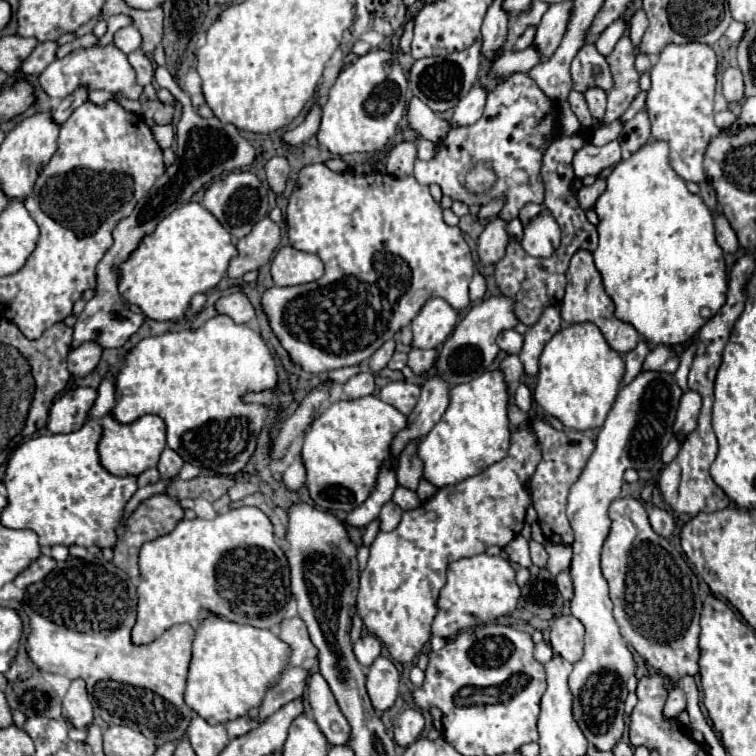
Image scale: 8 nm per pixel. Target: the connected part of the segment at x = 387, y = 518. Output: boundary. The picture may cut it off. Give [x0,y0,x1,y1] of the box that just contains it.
[379,502,403,532]

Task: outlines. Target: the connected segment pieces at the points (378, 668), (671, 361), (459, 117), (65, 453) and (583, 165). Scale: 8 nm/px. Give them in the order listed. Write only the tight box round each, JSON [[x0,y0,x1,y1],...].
[[367,656,399,710],[643,344,679,372],[449,82,487,128],[1,420,137,548],[573,140,622,178]]

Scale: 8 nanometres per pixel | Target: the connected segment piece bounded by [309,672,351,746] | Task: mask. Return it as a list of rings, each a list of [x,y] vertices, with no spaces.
[[[319,672],[311,674],[309,678],[309,702],[313,710],[313,720],[317,722],[327,742],[333,746],[349,744],[351,726],[343,716],[343,712],[339,710],[329,684],[323,680]]]

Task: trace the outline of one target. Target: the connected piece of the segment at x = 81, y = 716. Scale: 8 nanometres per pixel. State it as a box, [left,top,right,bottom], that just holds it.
[63,680,93,728]

